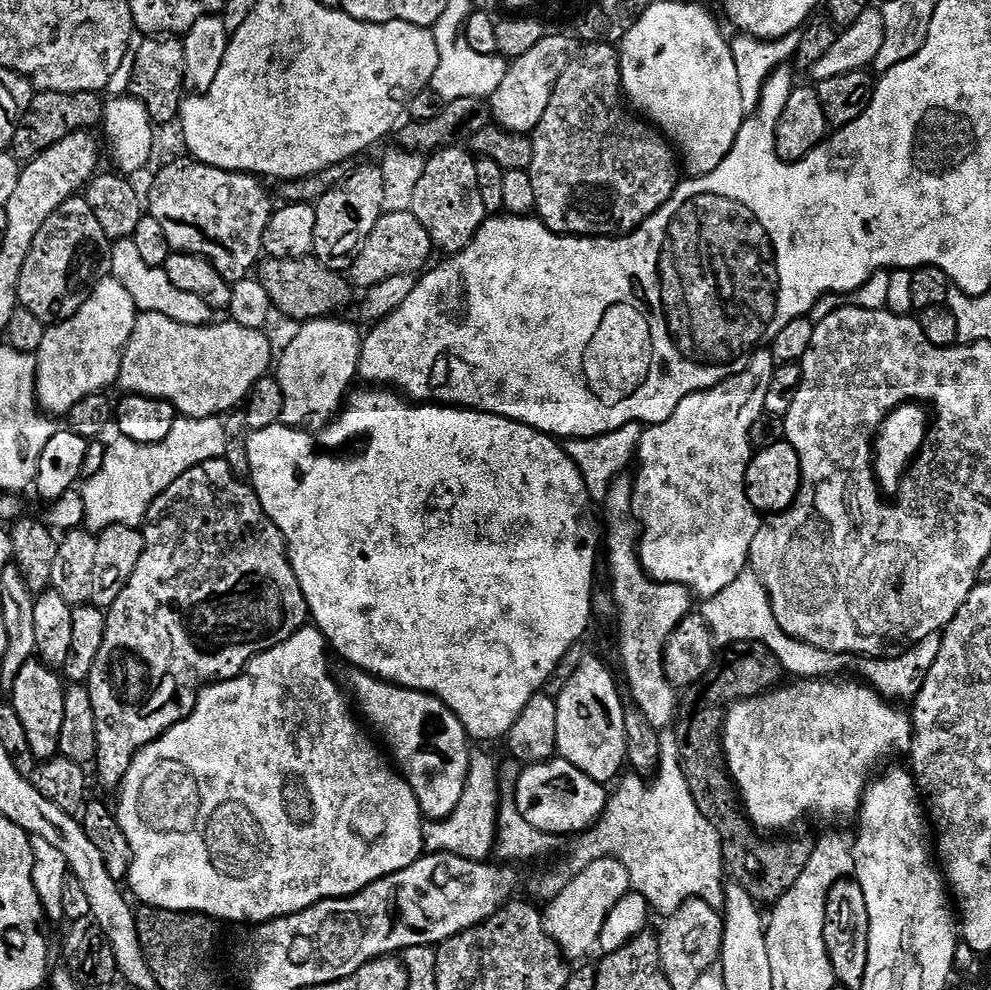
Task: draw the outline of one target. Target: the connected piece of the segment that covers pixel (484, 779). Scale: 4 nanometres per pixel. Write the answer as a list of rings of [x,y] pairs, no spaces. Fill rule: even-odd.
[[[472,749],[466,786],[454,812],[444,820],[428,820],[423,826],[424,849],[427,855],[452,853],[467,860],[487,861],[496,842],[496,824],[499,816],[499,765],[488,753]]]

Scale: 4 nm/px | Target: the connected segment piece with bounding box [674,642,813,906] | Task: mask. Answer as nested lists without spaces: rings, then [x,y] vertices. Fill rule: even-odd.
[[[746,642],[745,644],[737,644],[734,650],[725,652],[728,653],[725,656],[723,653],[712,665],[711,670],[705,674],[704,679],[685,695],[688,697],[685,700],[683,697],[678,708],[678,719],[674,724],[674,735],[680,751],[682,774],[686,775],[686,784],[690,787],[690,794],[693,795],[694,802],[697,803],[702,816],[718,830],[720,839],[725,843],[724,863],[727,875],[735,883],[740,884],[742,890],[746,890],[746,894],[750,894],[750,898],[754,898],[757,904],[772,906],[784,897],[786,890],[790,890],[790,886],[794,886],[794,882],[798,882],[798,874],[802,874],[802,870],[806,870],[806,862],[810,862],[813,841],[811,839],[780,840],[784,838],[759,840],[758,837],[754,836],[755,831],[740,807],[735,785],[728,775],[727,764],[724,763],[722,729],[728,709],[737,700],[748,700],[752,696],[759,696],[761,692],[771,692],[781,683],[782,669],[776,655],[765,644]]]

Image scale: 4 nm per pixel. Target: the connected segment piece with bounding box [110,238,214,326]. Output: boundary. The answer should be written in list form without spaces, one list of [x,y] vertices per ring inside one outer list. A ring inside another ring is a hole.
[[[132,239],[118,240],[112,245],[112,271],[111,279],[122,282],[126,286],[126,294],[134,298],[137,309],[140,312],[153,312],[162,314],[174,322],[182,322],[186,326],[202,326],[211,324],[214,320],[214,309],[206,306],[202,298],[194,294],[186,294],[186,290],[178,290],[170,278],[166,278],[163,268],[151,268],[146,266],[146,261],[138,255]]]

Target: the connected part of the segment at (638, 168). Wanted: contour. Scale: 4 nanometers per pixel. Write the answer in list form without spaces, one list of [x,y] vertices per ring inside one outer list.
[[[589,44],[577,51],[570,66],[562,70],[550,106],[531,138],[534,158],[528,173],[534,182],[535,215],[559,236],[615,238],[629,235],[676,193],[676,185],[682,180],[673,145],[651,123],[637,118],[626,107],[620,86],[620,53],[610,44]]]

